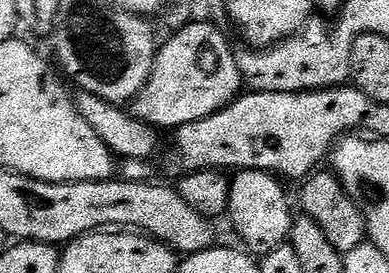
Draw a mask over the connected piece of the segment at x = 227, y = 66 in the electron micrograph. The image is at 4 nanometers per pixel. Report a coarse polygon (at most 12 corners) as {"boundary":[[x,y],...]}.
{"boundary":[[219,26],[159,44],[133,117],[175,129],[224,110],[245,81]]}

